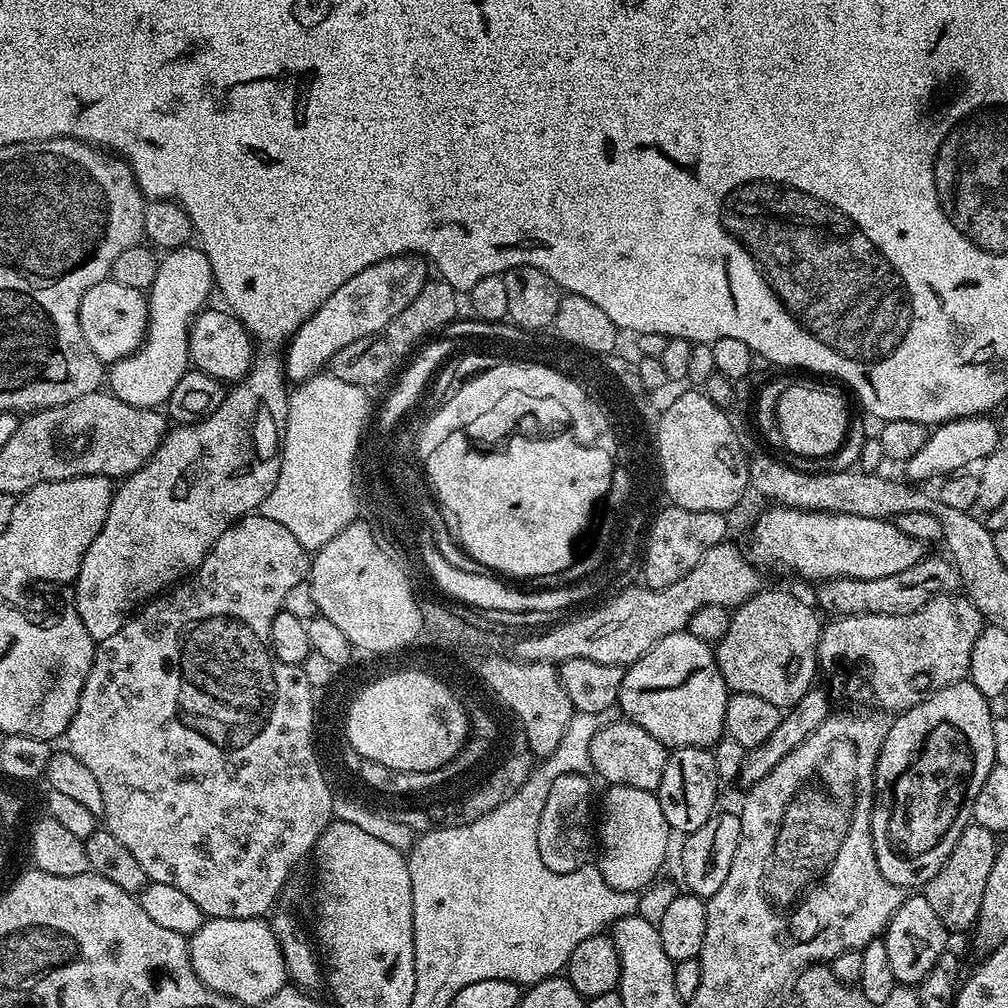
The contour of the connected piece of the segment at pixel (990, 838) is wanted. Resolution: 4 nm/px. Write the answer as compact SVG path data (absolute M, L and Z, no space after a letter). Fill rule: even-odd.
M970 823L966 830L962 830L962 838L954 846L950 858L930 878L930 882L924 885L922 895L926 902L934 909L934 914L947 928L949 933L964 932L973 927L982 910L982 894L986 894L986 881L990 878L990 870L994 870L994 858L998 847L997 833L986 830L986 826L978 826Z

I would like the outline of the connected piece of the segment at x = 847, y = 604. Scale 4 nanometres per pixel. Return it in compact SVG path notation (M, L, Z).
M925 555L910 570L902 570L902 574L890 574L886 578L838 578L826 580L819 585L815 603L821 609L832 612L833 617L857 616L858 614L910 614L917 612L926 602L941 595L954 584L954 568L943 555Z

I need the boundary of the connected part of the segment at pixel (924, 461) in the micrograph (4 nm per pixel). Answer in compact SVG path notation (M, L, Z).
M967 416L961 420L948 420L946 423L933 427L928 433L926 446L914 454L903 465L903 475L912 482L924 482L920 480L932 480L937 478L947 478L953 474L959 473L967 464L973 466L979 465L988 455L998 448L1002 440L1001 429L997 421L983 416Z

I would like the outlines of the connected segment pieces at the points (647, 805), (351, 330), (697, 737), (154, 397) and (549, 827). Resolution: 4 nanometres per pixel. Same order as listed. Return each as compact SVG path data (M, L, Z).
M614 784L604 796L604 821L598 824L598 867L614 890L639 893L660 872L668 856L670 829L655 792Z
M411 254L391 256L374 266L366 266L366 270L362 270L362 274L354 274L354 278L350 278L350 282L338 286L338 290L334 290L334 294L330 294L330 298L326 298L326 302L322 302L322 306L318 306L315 314L306 322L302 322L300 329L287 341L288 353L283 353L282 356L287 379L292 382L308 380L323 369L320 368L323 364L325 367L331 362L334 354L338 350L342 350L342 346L350 346L350 342L363 336L383 333L384 327L392 321L394 314L406 310L406 306L410 306L410 302L414 302L418 290L422 290L426 279L424 268L426 269L426 264L421 257Z
M687 630L675 632L658 642L642 658L624 668L618 708L632 723L654 734L669 749L711 749L725 735L728 683L716 665L716 653Z
M173 248L165 256L168 257L160 260L158 274L147 293L148 333L144 335L143 344L137 352L116 361L106 372L106 384L112 395L139 408L159 409L167 405L174 386L178 386L178 378L189 371L188 328L209 303L208 295L214 292L212 267L203 248Z
M562 774L550 782L550 794L546 794L546 806L542 806L542 818L538 818L538 854L542 854L542 866L554 870L554 874L570 874L589 863L594 852L594 820L592 824L592 784L584 774Z

